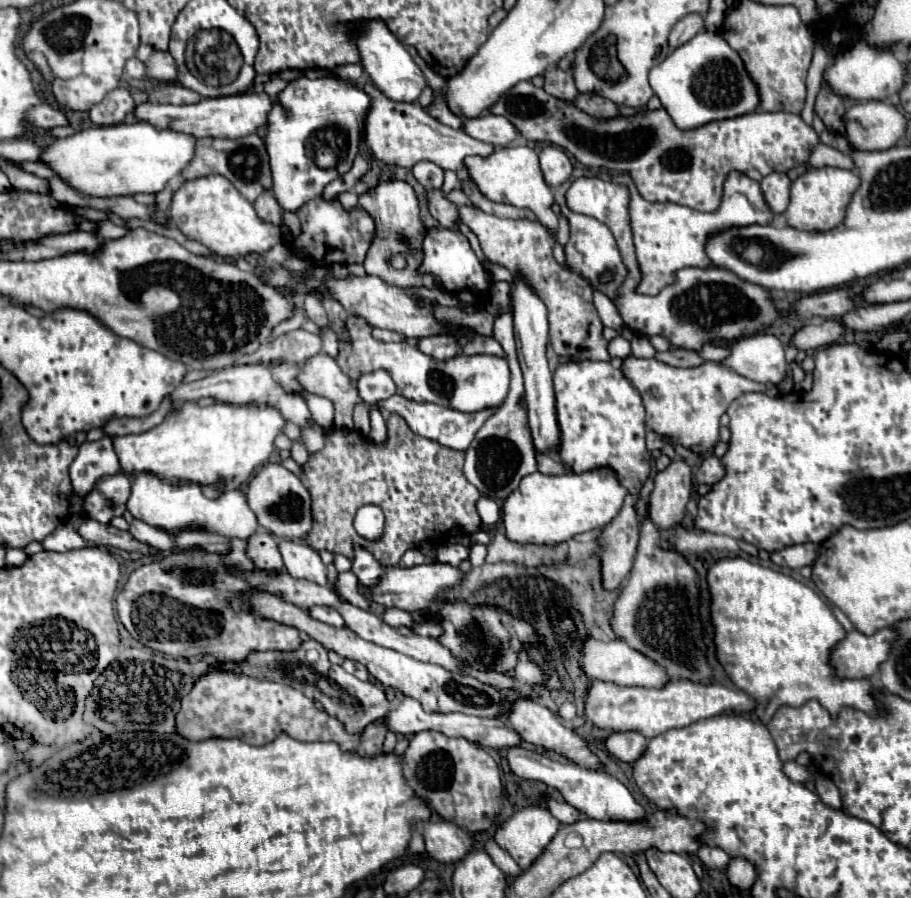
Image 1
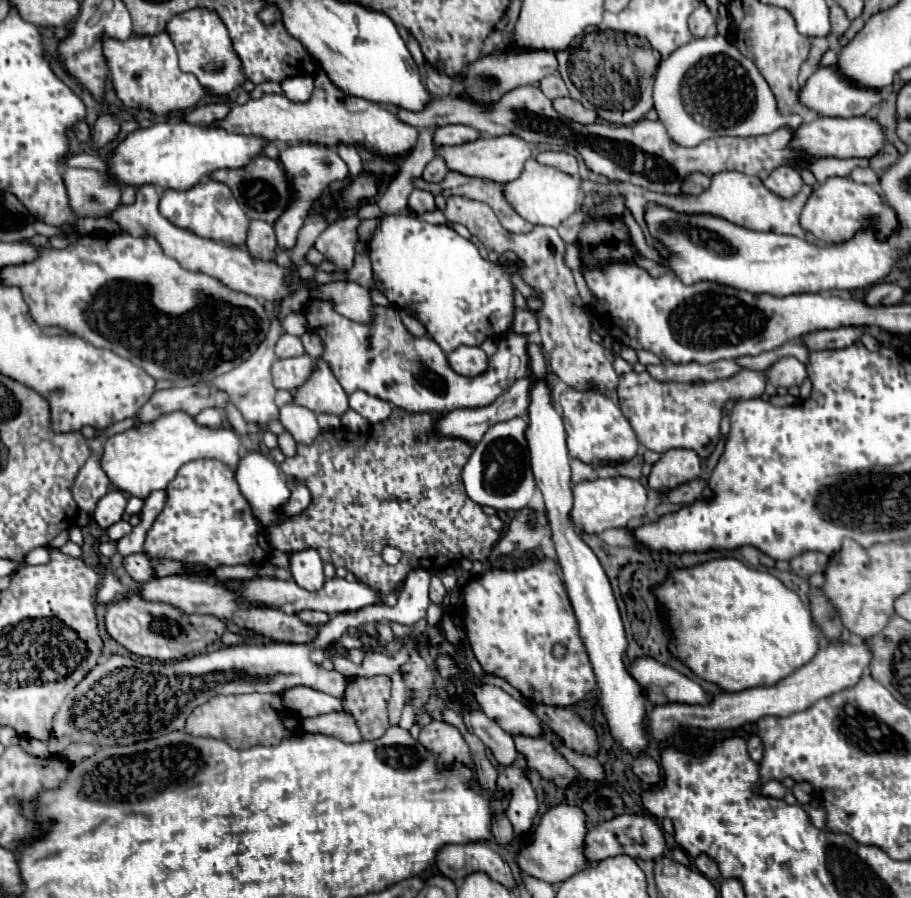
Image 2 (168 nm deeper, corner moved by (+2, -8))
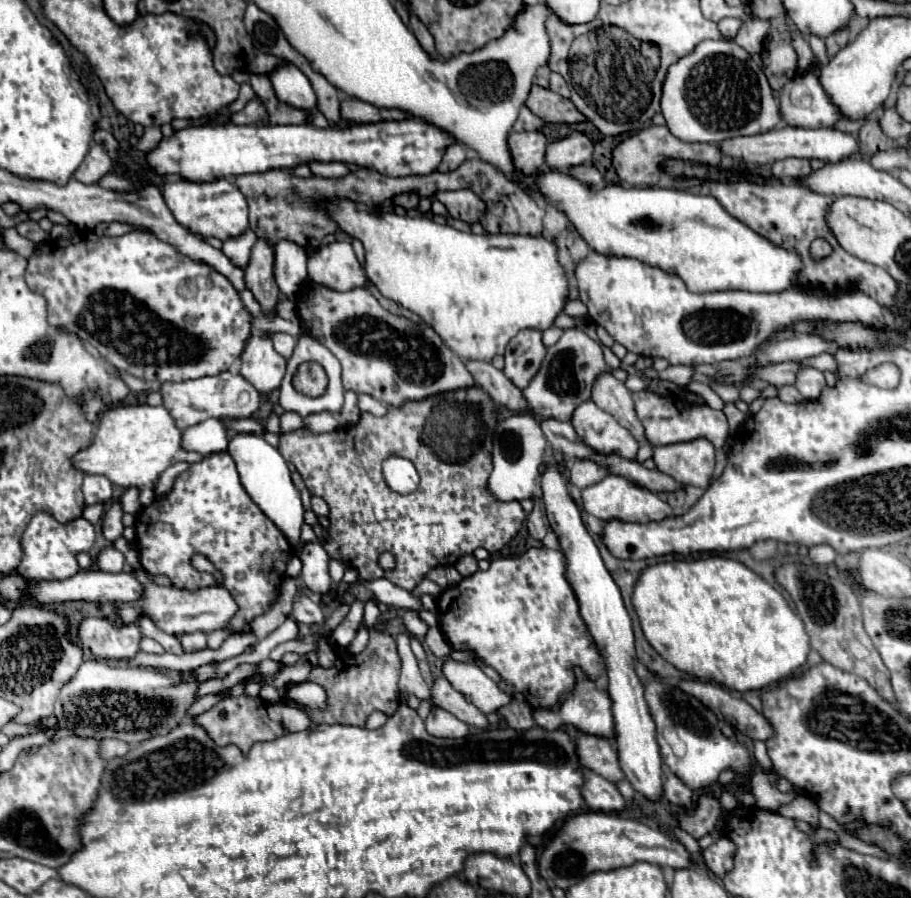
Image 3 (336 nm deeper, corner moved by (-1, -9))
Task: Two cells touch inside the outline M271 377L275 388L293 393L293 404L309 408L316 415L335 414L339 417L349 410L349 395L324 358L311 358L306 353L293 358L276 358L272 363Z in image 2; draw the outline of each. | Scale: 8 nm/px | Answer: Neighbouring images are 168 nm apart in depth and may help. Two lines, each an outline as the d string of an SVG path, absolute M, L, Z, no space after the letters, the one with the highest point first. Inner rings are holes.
M308 354L293 358L276 358L271 367L272 383L275 388L293 393L310 376L315 358Z
M320 357L315 358L310 376L293 391L292 403L309 408L316 415L335 414L339 417L349 410L348 396L331 365Z

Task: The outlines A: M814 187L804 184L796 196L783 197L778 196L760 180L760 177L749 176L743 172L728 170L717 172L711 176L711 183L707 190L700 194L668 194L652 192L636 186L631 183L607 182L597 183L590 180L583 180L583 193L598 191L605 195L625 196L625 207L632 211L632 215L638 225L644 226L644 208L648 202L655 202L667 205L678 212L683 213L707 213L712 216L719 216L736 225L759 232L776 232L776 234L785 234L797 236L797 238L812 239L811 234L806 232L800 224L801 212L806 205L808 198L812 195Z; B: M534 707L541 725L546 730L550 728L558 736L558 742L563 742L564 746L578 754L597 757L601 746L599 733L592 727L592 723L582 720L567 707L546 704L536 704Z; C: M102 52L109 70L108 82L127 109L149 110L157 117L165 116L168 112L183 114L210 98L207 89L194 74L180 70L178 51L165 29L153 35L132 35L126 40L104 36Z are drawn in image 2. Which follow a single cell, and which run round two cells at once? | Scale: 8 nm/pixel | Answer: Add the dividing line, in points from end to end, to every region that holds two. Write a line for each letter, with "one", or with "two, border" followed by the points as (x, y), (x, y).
A: one
B: one
C: one

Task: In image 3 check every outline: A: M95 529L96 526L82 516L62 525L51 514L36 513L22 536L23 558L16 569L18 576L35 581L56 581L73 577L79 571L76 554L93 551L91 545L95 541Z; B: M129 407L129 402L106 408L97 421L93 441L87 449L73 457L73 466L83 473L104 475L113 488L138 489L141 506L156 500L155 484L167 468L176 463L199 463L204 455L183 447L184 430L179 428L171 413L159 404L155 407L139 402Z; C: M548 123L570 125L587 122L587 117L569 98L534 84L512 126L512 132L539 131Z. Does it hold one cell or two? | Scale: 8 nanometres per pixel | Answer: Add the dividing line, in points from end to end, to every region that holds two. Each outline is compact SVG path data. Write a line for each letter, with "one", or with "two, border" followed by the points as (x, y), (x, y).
A: one
B: one
C: two, border (523, 104), (535, 114), (546, 122)

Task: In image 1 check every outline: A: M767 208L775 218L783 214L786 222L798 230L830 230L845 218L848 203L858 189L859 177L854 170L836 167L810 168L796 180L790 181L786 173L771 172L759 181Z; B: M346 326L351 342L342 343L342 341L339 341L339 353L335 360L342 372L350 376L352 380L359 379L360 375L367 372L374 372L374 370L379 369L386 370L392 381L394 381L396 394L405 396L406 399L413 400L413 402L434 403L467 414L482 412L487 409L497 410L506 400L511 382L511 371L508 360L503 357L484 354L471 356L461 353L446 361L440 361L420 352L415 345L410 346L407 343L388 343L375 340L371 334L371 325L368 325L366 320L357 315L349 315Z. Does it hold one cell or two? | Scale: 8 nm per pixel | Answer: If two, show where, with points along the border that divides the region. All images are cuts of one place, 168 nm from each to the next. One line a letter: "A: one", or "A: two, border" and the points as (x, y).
A: two, border (791, 181), (788, 189), (788, 202), (783, 214)
B: one

